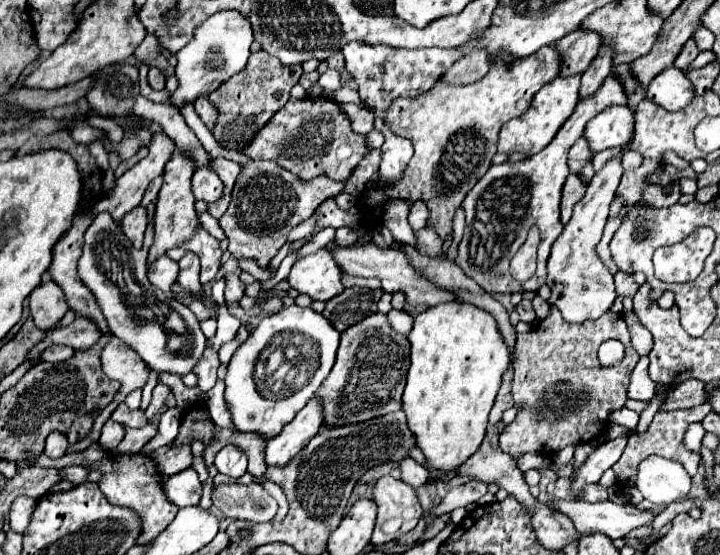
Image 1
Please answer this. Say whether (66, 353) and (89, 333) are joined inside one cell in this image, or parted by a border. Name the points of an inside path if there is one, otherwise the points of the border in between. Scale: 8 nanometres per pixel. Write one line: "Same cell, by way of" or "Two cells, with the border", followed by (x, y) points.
Two cells, with the border (42, 361), (43, 352), (45, 350), (48, 350), (49, 348), (52, 348), (53, 346), (68, 346), (76, 351)

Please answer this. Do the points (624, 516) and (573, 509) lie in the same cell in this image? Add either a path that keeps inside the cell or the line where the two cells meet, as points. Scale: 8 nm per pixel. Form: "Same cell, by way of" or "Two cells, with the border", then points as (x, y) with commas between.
Same cell, by way of (613, 514)

